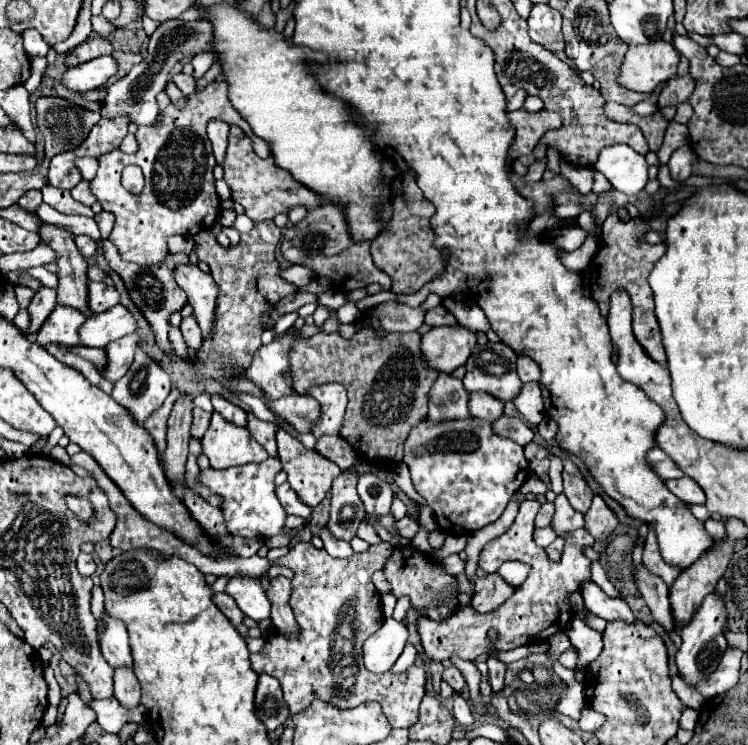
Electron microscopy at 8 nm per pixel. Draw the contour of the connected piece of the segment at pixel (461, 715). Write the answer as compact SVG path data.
M453 693L453 713L455 713L455 719L461 727L465 729L471 729L473 727L473 713L471 713L471 705L469 701L465 701L461 697L461 693Z

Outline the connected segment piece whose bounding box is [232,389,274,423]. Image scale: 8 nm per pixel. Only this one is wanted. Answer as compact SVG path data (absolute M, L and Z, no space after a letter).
M233 389L232 392L243 401L244 404L251 407L254 415L264 421L274 422L274 414L271 410L266 408L266 405L258 398L244 392Z

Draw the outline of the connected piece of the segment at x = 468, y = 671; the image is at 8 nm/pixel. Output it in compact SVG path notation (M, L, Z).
M451 657L451 663L463 673L463 677L465 677L465 681L467 681L467 687L469 687L469 701L471 701L471 705L475 707L475 711L477 713L481 713L481 715L485 715L487 713L487 705L481 701L481 697L479 697L479 681L481 681L481 673L479 673L479 669L475 667L475 663L469 663L469 661L463 661L463 659L459 659L459 657Z

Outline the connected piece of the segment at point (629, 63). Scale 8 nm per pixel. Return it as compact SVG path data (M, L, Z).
M655 41L629 47L617 73L617 83L629 91L651 93L659 83L677 75L679 53L673 43Z

